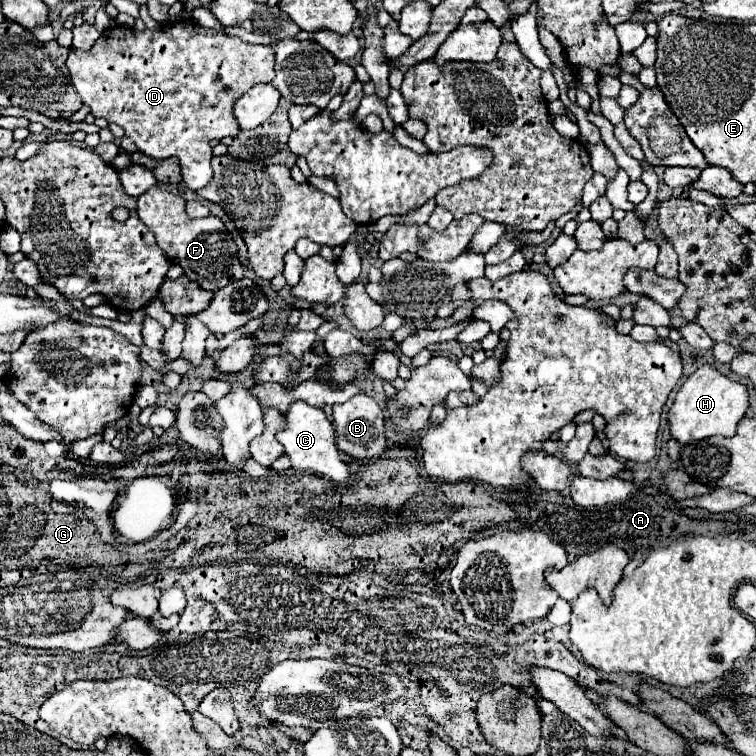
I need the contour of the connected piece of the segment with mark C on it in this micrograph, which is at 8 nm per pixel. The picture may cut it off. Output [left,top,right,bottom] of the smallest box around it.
[277,400,351,484]

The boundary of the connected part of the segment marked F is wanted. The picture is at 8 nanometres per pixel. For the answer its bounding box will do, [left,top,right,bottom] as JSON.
[137,186,243,292]

